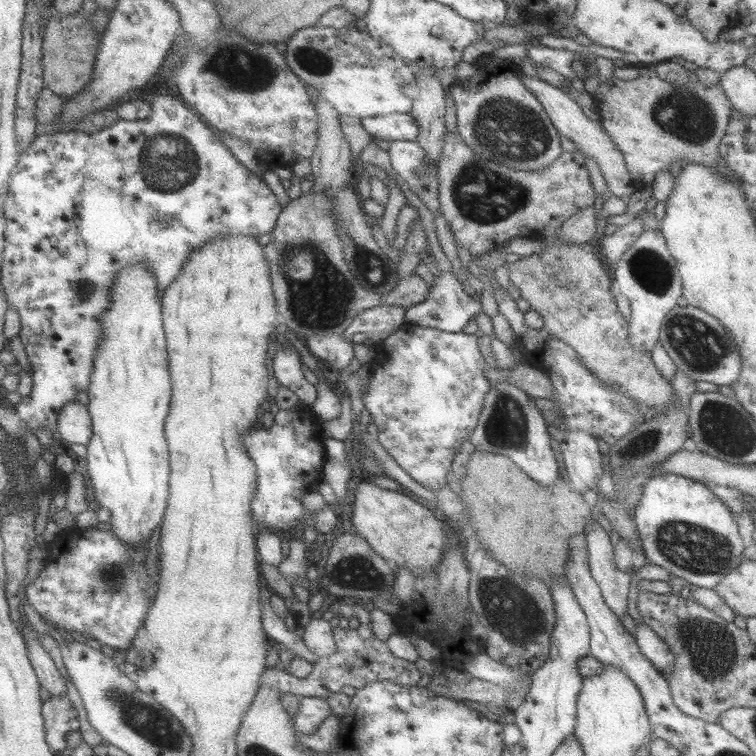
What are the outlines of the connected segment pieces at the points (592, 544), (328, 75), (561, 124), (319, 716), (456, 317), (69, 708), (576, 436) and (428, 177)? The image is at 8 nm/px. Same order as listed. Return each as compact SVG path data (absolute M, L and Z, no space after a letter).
M597 522L585 536L589 574L597 583L609 610L621 618L627 614L627 592L629 592L631 582L629 576L615 568L615 564L613 564L614 550L609 541L610 535L607 535Z
M308 27L299 30L286 43L278 43L278 49L286 56L290 67L305 85L318 90L321 96L335 105L340 114L353 116L358 119L376 117L393 113L407 114L419 98L418 82L409 66L409 62L392 46L383 44L366 30L332 27Z
M522 72L518 78L521 81L521 85L531 92L533 97L539 101L539 105L544 108L545 114L550 118L555 130L560 135L571 139L576 144L576 150L581 151L584 156L590 156L595 159L610 194L626 199L633 192L632 184L634 182L631 182L629 178L625 163L622 161L622 154L615 148L613 141L607 136L602 126L585 116L564 89L555 88L539 78L531 78L531 76Z
M315 696L304 697L301 700L301 709L294 719L298 732L309 736L315 734L331 713L333 713L331 704L326 699Z
M441 271L440 273L434 272L434 275L434 284L426 287L427 294L425 298L407 309L407 323L413 323L427 329L439 329L443 332L461 331L463 326L469 322L471 316L480 312L480 303L476 297L469 296L463 291L461 283L457 281L453 273Z
M51 695L43 704L43 715L46 720L47 742L53 750L65 750L67 736L79 731L79 714L67 695Z
M565 431L563 434L563 440L560 444L561 453L563 454L563 462L565 463L565 471L567 477L569 477L569 486L576 493L583 493L587 489L596 492L596 483L603 472L603 466L601 465L601 454L599 448L597 448L597 440L581 431Z
M415 141L390 142L389 150L395 170L400 174L433 216L440 213L436 167L426 151Z

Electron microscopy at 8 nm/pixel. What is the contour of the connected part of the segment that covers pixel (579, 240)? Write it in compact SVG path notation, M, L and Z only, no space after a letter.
M593 207L582 208L562 222L557 236L565 244L590 244L596 236L596 224Z

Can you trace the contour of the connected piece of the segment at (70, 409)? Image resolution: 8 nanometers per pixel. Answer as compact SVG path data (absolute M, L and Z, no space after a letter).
M78 401L70 402L59 412L58 431L65 445L83 444L86 448L94 439L94 425L90 408Z

